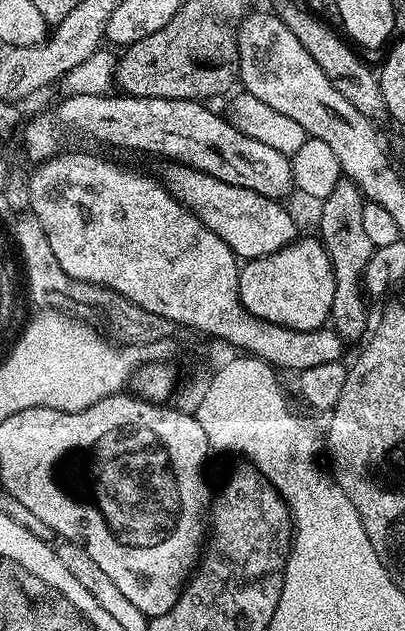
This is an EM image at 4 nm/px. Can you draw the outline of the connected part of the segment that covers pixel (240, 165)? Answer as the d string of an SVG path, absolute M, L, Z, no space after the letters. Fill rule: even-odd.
M73 93L65 96L65 101L58 102L53 109L30 118L28 126L26 121L22 129L24 149L32 163L49 161L57 156L65 148L63 145L67 143L68 137L85 137L88 141L97 141L100 145L113 145L116 149L137 149L140 153L157 153L160 157L169 157L169 162L189 165L190 168L202 171L206 175L214 175L214 179L222 179L222 183L258 191L258 195L266 195L278 202L283 202L294 192L289 154L274 151L274 147L266 147L266 143L258 143L258 139L250 139L250 135L236 128L231 120L223 121L214 110L207 109L207 104L186 99L112 96Z

